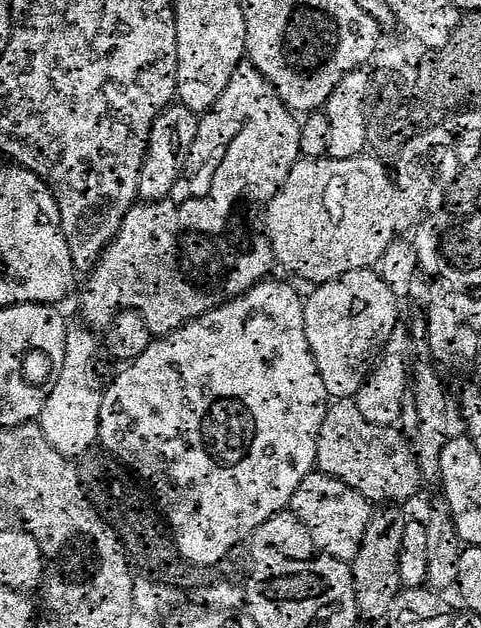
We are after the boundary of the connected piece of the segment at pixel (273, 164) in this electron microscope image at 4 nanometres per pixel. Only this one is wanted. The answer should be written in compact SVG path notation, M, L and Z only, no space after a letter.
M243 57L232 69L232 77L228 77L228 85L224 85L224 93L211 106L210 110L205 112L199 118L196 137L192 141L190 150L186 152L186 161L182 164L182 171L178 174L176 185L166 196L157 201L138 201L134 206L128 209L128 213L122 218L122 224L118 232L114 234L114 239L104 248L102 255L98 259L97 265L85 276L86 284L82 287L82 315L91 328L106 329L119 311L134 310L142 315L147 323L151 336L167 335L170 331L176 330L182 324L194 319L198 315L203 315L206 311L211 311L213 307L219 307L220 304L228 299L235 299L242 295L250 287L261 283L263 279L271 274L270 267L275 266L274 254L270 248L270 243L265 237L258 239L254 235L246 232L246 227L241 223L242 214L246 211L246 203L265 204L267 199L281 189L292 165L298 162L300 158L300 123L296 118L295 112L291 111L282 98L274 92L274 86L262 76L260 69L249 58Z

